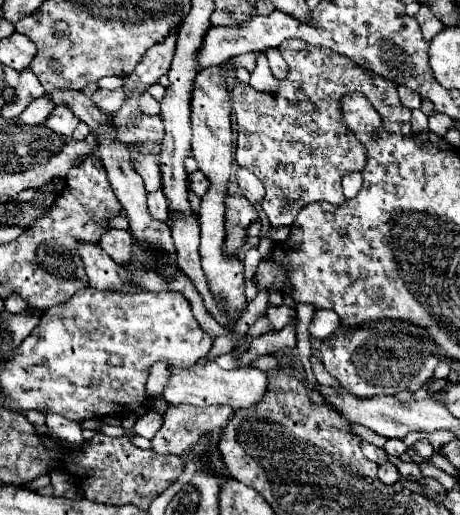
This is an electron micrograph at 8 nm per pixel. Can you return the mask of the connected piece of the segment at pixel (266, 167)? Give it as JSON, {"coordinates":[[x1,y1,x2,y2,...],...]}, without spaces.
{"coordinates":[[284,40,280,44,280,52,288,64,288,76,278,80,278,92,258,92,252,90,250,84,236,80,232,88,232,108,236,112,236,128,238,128,238,148,236,162,252,170,264,184,264,198,260,202,272,226,292,226,296,214,306,204,326,200,330,204,344,204,344,194,340,180,348,172,360,172,366,164,366,150,352,132,348,132,340,114,340,98,348,92,362,92,368,96,372,106,382,116,382,126,388,132,408,136,410,128,410,110,402,106,398,100,396,86,380,76,368,74,368,70,356,66,350,58,336,54,328,48,314,48,302,40]]}

